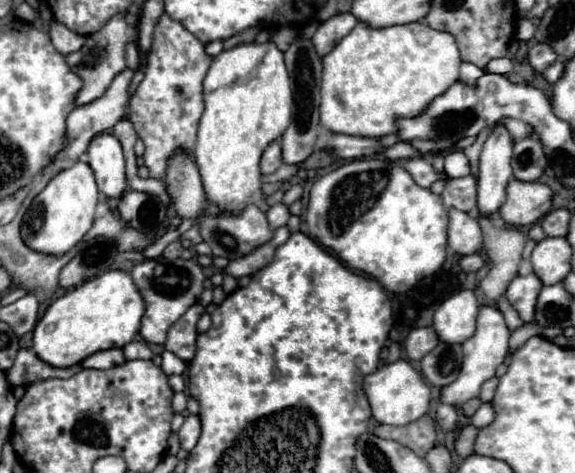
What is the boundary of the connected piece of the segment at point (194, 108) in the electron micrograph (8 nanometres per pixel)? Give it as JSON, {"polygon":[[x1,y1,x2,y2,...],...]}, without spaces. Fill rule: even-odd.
{"polygon":[[159,17,155,41,147,53,145,79,139,83,129,103,129,119,145,143,145,167,153,179,163,179,167,157,177,149,193,151,197,123,203,113,203,79,211,65,205,45,171,17]]}

